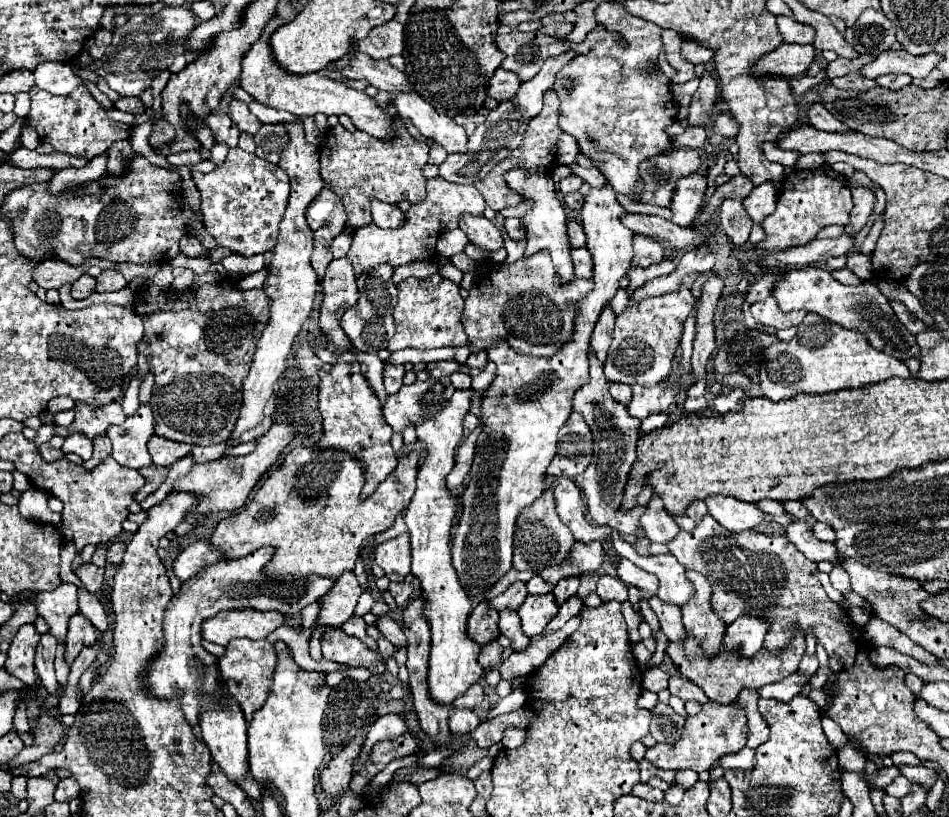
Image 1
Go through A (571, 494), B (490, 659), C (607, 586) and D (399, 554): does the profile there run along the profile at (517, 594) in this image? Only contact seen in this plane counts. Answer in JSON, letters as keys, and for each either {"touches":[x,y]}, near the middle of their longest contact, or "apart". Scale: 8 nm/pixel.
{"A":"apart","B":"apart","C":"apart","D":"apart"}

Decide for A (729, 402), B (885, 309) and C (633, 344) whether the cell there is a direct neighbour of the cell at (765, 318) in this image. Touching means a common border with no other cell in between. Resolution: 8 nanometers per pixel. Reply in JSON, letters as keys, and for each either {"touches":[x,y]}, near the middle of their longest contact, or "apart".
{"A":"apart","B":{"touches":[786,311]},"C":"apart"}

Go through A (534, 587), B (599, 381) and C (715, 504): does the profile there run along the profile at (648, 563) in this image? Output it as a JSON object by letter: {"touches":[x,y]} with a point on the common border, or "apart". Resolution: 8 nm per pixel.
{"A":"apart","B":{"touches":[638,552]},"C":"apart"}

